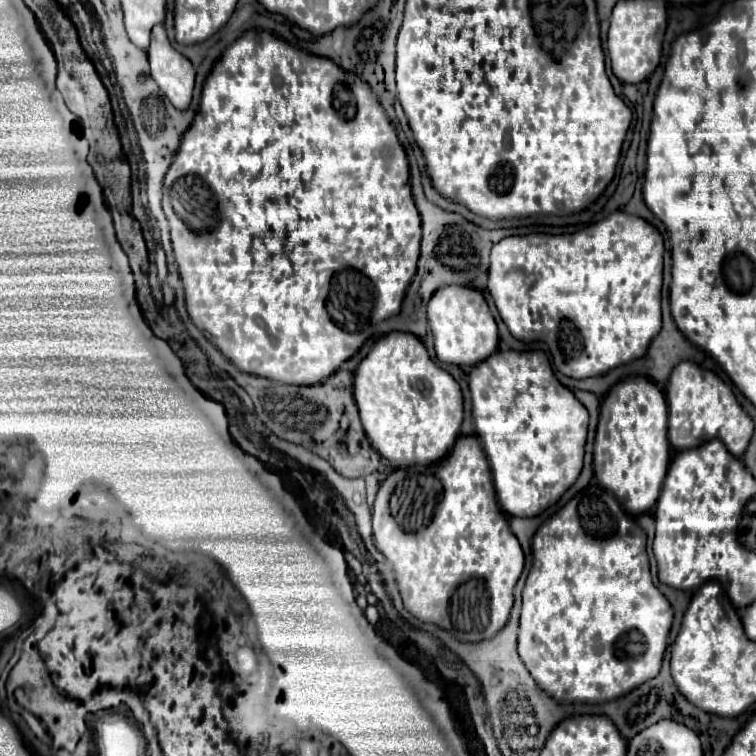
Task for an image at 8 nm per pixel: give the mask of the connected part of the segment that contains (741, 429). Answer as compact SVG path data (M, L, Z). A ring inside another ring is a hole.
M680 362L668 380L666 386L668 398L668 440L676 450L696 448L712 438L720 438L730 454L742 456L752 432L754 424L750 416L742 410L730 386L724 384L716 374L702 370L696 362Z

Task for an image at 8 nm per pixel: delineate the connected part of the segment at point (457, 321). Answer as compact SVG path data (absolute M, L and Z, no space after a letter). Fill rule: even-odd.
M442 286L428 302L428 324L434 334L436 356L442 362L474 366L486 360L498 346L498 328L480 290L468 286Z

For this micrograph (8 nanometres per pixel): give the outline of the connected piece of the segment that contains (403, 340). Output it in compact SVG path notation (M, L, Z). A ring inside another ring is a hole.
M390 332L358 364L354 400L370 444L392 466L432 464L452 450L462 424L462 392L456 380L438 368L418 336Z

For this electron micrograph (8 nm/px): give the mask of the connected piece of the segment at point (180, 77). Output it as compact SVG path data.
M156 24L152 28L148 62L150 62L152 78L166 94L166 98L178 110L186 110L192 100L196 72L192 62L172 48L162 24Z

